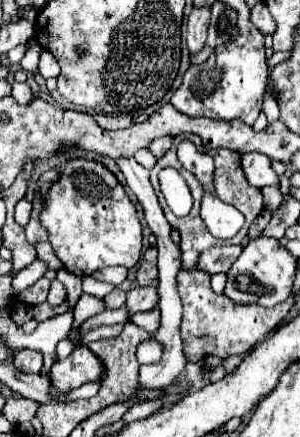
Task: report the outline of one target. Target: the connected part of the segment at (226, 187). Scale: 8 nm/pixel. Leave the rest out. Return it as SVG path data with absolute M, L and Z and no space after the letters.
M209 149L209 155L215 157L215 171L213 171L213 187L215 195L223 203L231 203L245 215L245 225L243 229L229 239L227 243L241 243L241 239L247 235L249 225L253 223L255 217L265 209L261 191L245 179L243 167L241 167L241 157L235 151L229 149Z

